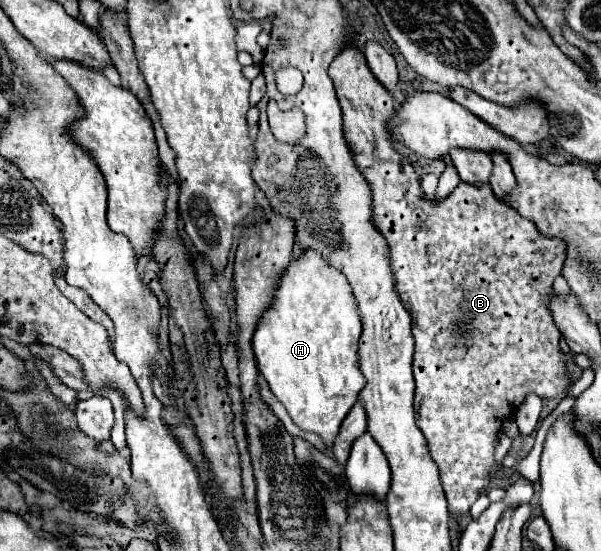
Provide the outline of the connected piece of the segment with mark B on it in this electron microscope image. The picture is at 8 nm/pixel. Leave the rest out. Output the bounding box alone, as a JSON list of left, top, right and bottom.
[329,45,571,519]

